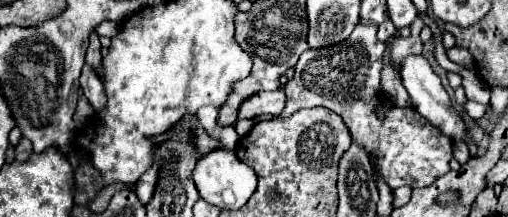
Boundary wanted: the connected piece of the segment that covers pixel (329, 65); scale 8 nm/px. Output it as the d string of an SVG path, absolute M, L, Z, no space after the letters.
M358 23L344 43L304 51L296 63L294 77L284 87L288 103L282 117L290 117L304 107L326 107L342 117L350 129L352 141L368 151L374 171L388 183L388 187L426 187L448 173L452 139L432 127L432 123L428 123L428 119L424 119L414 107L392 105L388 115L378 119L376 103L380 103L382 95L380 71L384 67L382 53L386 45L378 41L376 31L376 23Z

